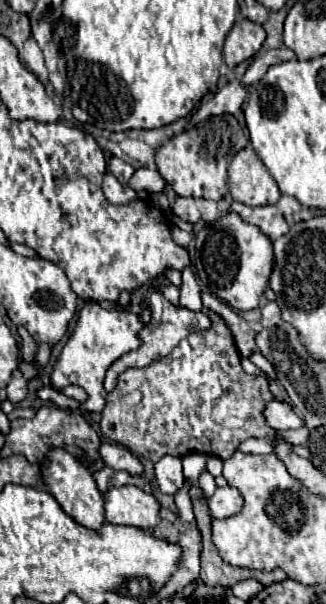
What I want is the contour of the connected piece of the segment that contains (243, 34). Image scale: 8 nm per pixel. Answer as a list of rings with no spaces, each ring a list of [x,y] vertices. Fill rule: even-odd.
[[[239,18],[231,32],[225,38],[223,58],[229,68],[235,68],[243,60],[249,60],[259,52],[265,40],[265,30],[261,24],[255,24],[247,18]]]

